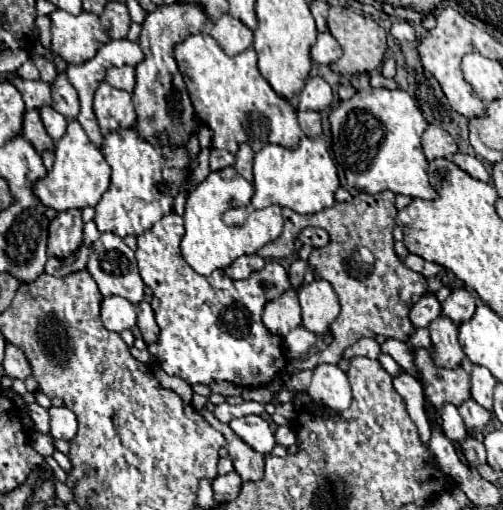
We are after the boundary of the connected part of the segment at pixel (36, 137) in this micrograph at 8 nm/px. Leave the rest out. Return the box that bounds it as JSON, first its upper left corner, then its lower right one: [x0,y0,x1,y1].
[22,109,54,153]

